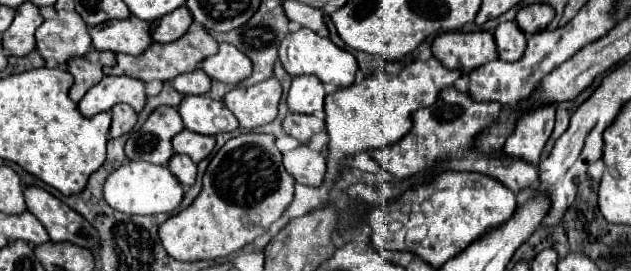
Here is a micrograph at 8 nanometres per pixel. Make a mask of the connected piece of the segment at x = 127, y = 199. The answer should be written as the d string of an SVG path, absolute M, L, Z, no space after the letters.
M131 160L121 164L115 172L109 174L105 182L105 200L109 206L113 206L119 212L127 214L161 214L175 210L183 200L183 186L181 182L171 174L167 166L147 164L141 160Z

